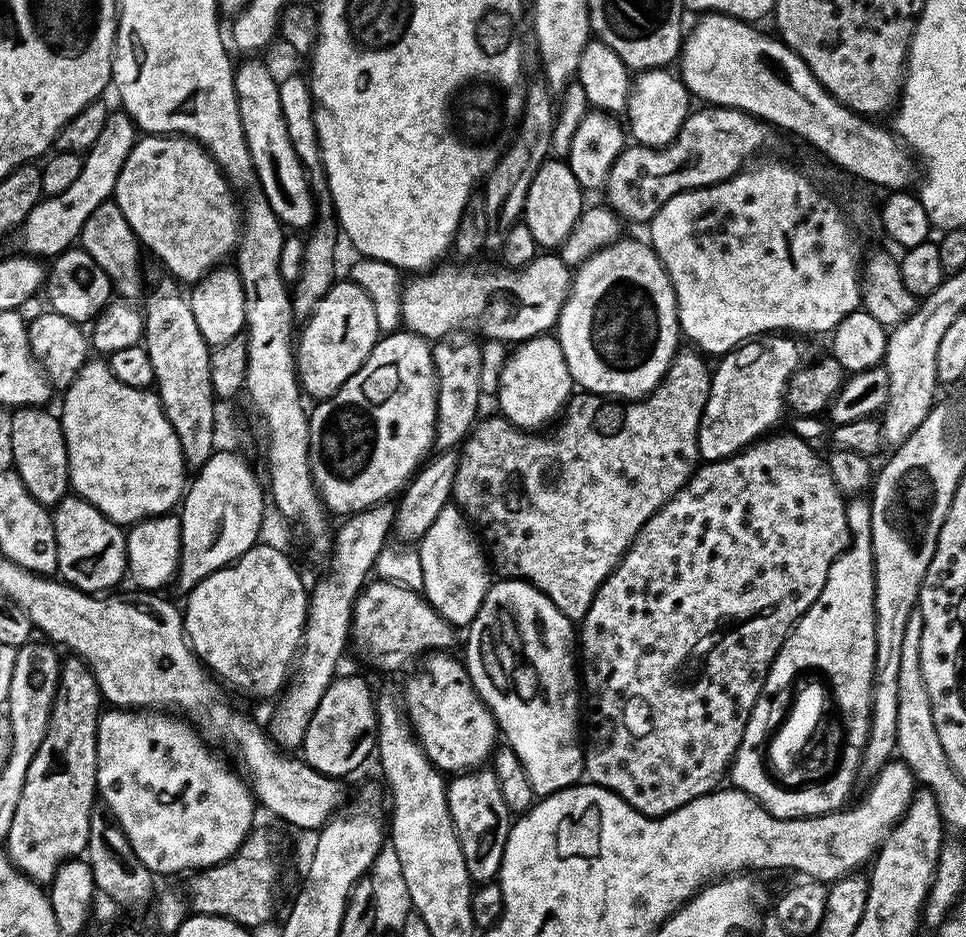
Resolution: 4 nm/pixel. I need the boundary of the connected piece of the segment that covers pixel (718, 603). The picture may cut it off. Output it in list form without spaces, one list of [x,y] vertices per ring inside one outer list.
[[[788,432],[782,433],[781,436],[774,435],[776,434],[765,435],[763,438],[756,440],[755,443],[751,443],[748,447],[741,449],[740,452],[736,452],[733,456],[726,457],[724,460],[701,463],[696,471],[692,473],[692,477],[647,520],[642,526],[642,530],[632,539],[632,544],[628,547],[628,553],[620,559],[616,569],[606,578],[606,582],[602,582],[598,594],[594,594],[594,602],[590,602],[590,610],[586,610],[584,619],[579,625],[578,656],[582,661],[582,692],[586,697],[587,724],[586,743],[583,745],[584,776],[591,783],[602,786],[606,790],[621,796],[626,803],[634,806],[634,810],[638,810],[643,816],[653,818],[665,816],[682,806],[686,806],[686,802],[690,802],[699,796],[707,796],[709,792],[717,791],[721,787],[722,781],[720,779],[723,776],[725,779],[726,773],[732,767],[733,760],[736,759],[736,751],[742,742],[744,731],[748,725],[748,716],[752,713],[752,707],[756,705],[756,700],[762,694],[768,671],[778,654],[778,650],[783,646],[789,632],[795,628],[796,623],[806,614],[806,610],[810,610],[810,606],[814,606],[818,594],[822,594],[822,586],[826,586],[826,578],[830,574],[830,566],[846,551],[849,542],[852,540],[850,526],[846,522],[846,497],[838,490],[838,486],[828,469],[825,457],[823,455],[821,457],[816,456],[815,450],[800,436],[791,436]]]

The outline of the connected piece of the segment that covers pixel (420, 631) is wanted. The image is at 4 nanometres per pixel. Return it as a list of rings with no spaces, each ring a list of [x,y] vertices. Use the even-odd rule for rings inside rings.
[[[376,578],[364,585],[353,606],[350,640],[374,667],[404,668],[411,660],[419,661],[425,654],[452,650],[456,632],[457,629],[444,621],[419,591]]]

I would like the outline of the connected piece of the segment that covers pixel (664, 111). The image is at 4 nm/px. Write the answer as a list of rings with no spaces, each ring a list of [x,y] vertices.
[[[652,68],[639,73],[632,81],[632,93],[628,95],[626,128],[631,139],[648,148],[665,148],[680,133],[680,127],[690,111],[690,93],[684,81],[668,68]]]

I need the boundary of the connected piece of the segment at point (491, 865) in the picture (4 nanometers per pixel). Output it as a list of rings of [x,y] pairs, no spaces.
[[[469,770],[447,781],[448,805],[466,858],[466,870],[474,882],[492,882],[499,877],[502,854],[510,827],[510,813],[502,802],[496,774],[491,770]]]

